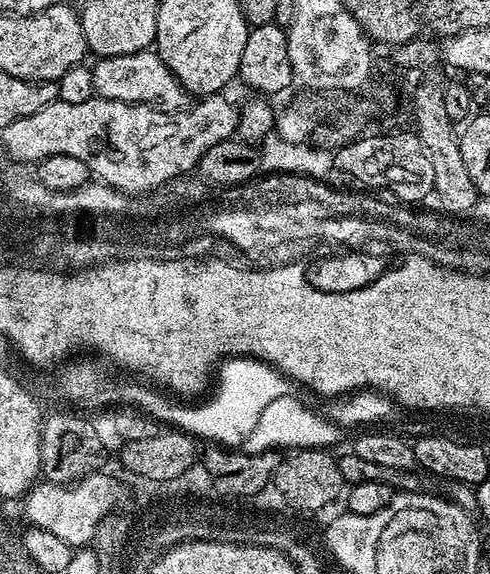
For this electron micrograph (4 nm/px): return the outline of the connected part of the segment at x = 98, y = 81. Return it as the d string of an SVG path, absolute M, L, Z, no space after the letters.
M155 52L100 58L94 63L93 73L94 93L100 98L118 102L136 102L139 106L151 106L155 110L168 112L184 109L189 102L187 91Z

